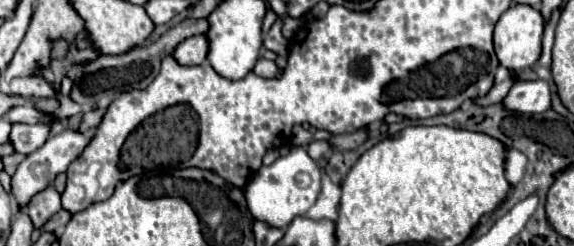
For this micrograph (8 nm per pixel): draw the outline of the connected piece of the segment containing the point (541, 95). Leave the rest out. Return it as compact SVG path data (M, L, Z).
M545 79L519 81L511 87L503 103L517 113L543 113L551 107L551 85Z

